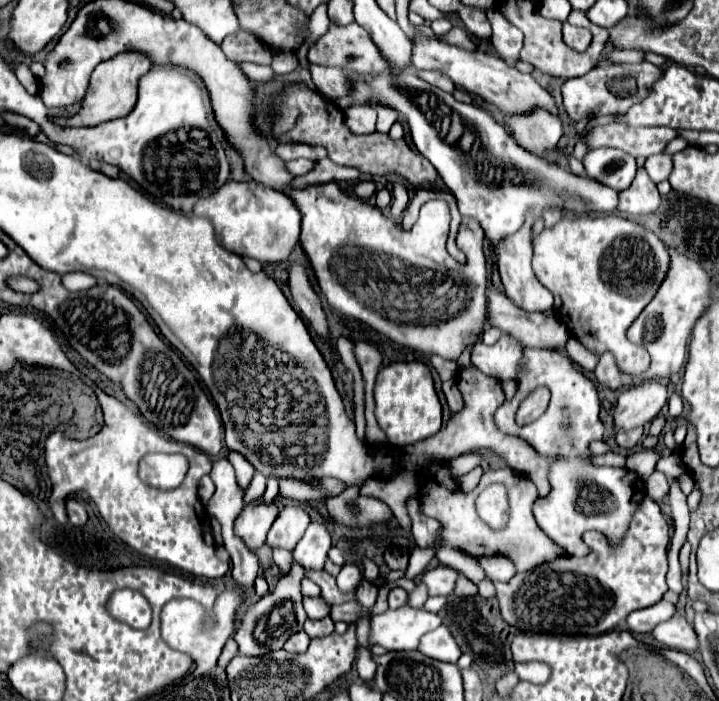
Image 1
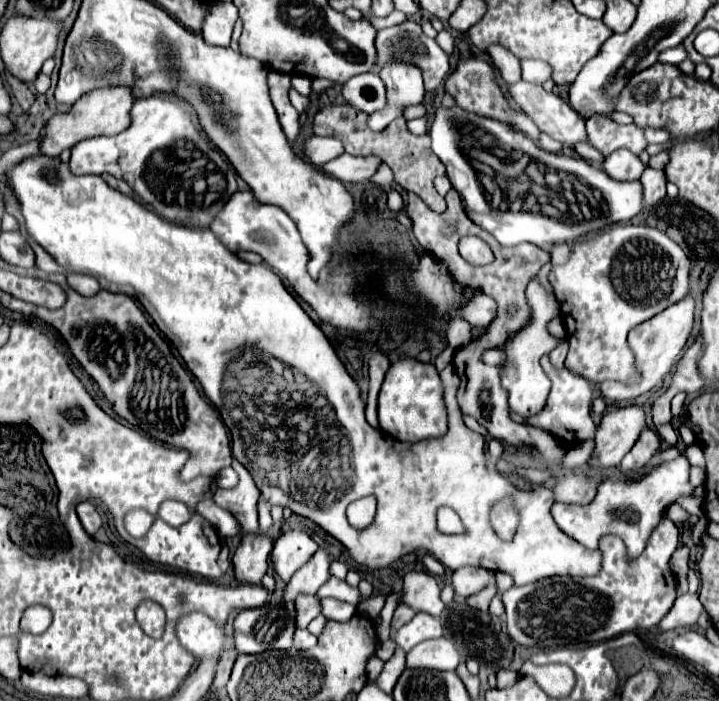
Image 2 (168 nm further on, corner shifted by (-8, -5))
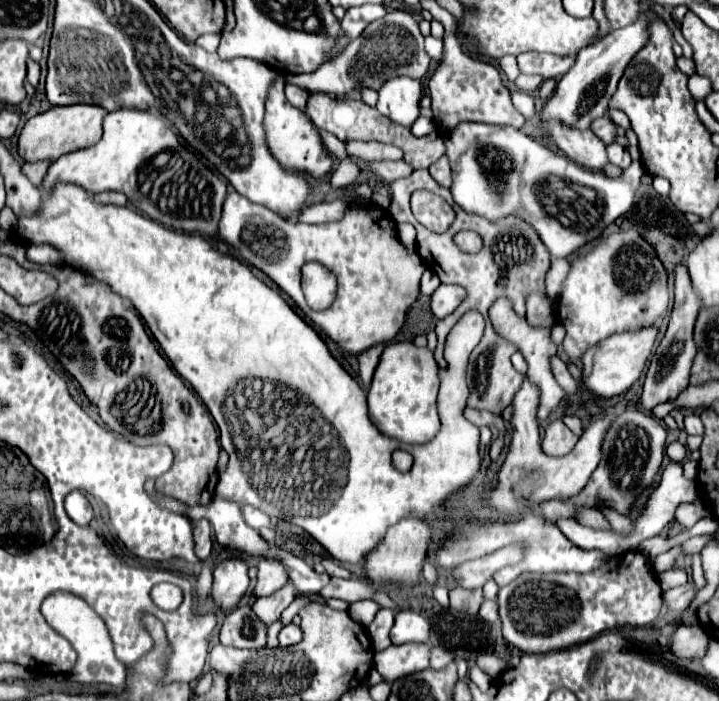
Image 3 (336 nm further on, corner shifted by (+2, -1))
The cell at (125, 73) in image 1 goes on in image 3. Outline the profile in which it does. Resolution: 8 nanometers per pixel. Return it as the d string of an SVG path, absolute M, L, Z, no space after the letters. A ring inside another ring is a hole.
M67 105L51 107L49 111L31 117L19 135L19 155L23 161L55 161L57 157L71 153L73 149L87 149L101 139L101 123L107 115L99 105Z

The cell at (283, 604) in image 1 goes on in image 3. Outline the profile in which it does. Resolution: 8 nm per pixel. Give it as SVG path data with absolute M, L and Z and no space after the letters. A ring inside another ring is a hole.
M241 605L225 617L219 639L221 645L231 645L239 649L261 649L265 647L267 633L265 625L253 615L251 605Z

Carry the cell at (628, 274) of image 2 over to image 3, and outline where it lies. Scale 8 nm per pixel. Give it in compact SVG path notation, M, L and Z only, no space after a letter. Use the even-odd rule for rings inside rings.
M635 229L613 233L607 239L601 239L587 255L581 255L571 263L571 271L569 277L565 279L557 307L557 319L567 329L563 349L573 363L579 363L585 349L607 339L609 335L633 331L645 327L647 323L659 323L667 311L667 305L669 305L667 273L661 261L657 259L653 247Z

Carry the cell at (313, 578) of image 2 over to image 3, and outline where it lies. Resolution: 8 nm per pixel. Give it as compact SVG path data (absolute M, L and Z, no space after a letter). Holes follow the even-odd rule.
M287 581L287 585L281 591L277 591L275 595L257 599L251 609L259 617L259 621L265 621L265 625L271 625L279 619L281 611L289 607L293 599L295 599L295 587L293 587L293 581Z

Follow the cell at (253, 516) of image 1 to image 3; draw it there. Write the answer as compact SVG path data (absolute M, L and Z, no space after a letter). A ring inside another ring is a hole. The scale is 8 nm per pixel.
M227 559L223 565L217 565L217 569L213 571L211 597L221 611L237 607L247 587L249 587L247 565L243 565L241 559Z

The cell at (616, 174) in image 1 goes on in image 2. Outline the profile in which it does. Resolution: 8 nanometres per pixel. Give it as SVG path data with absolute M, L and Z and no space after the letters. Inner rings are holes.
M617 149L599 163L599 169L605 171L615 181L637 181L645 169L643 161L627 149Z

